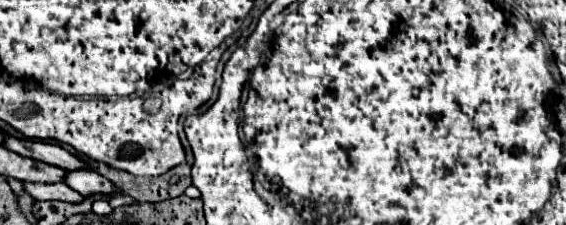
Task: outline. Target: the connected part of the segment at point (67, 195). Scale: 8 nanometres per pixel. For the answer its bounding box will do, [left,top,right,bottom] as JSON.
[24,184,84,204]

